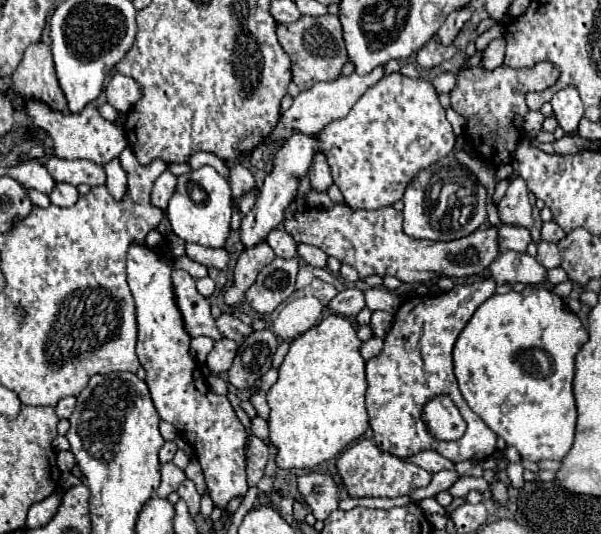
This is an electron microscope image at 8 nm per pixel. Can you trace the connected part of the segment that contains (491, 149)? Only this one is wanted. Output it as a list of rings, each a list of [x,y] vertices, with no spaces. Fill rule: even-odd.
[[[548,61],[537,64],[535,69],[511,69],[507,65],[501,65],[493,71],[487,71],[485,67],[463,67],[457,73],[457,83],[449,93],[451,107],[465,117],[467,133],[473,141],[473,147],[489,165],[513,161],[517,149],[515,129],[521,133],[525,115],[529,113],[525,93],[542,91],[554,85],[558,77],[559,72]]]

